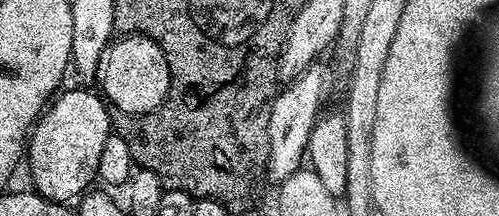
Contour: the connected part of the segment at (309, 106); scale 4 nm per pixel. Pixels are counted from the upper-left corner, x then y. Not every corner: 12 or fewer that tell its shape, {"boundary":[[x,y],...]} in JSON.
{"boundary":[[315,62],[274,97],[268,176],[307,159],[330,72]]}

